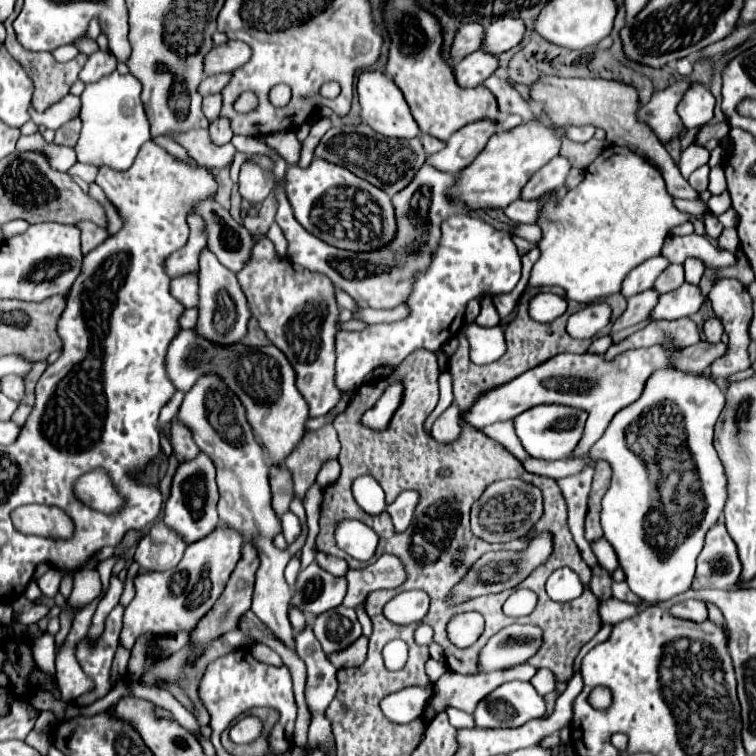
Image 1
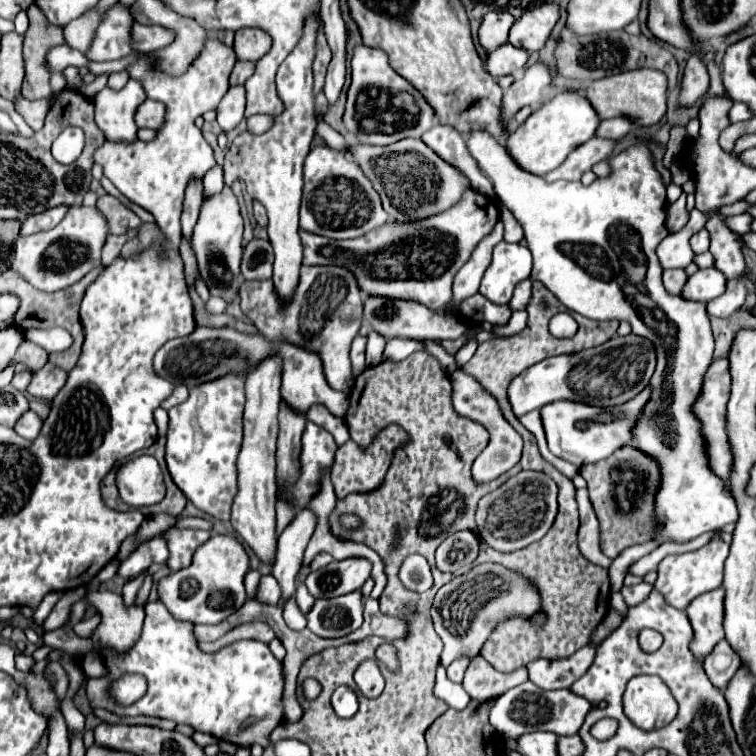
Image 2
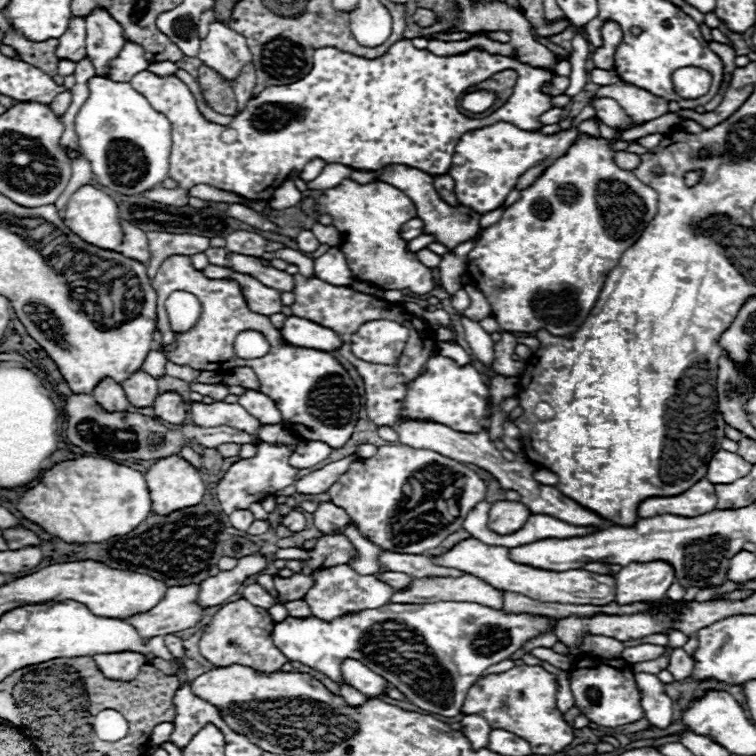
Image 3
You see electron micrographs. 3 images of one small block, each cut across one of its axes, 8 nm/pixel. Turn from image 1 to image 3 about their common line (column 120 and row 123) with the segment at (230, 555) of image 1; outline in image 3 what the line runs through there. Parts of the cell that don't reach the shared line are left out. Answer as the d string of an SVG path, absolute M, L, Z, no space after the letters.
M618 80L616 84L610 86L600 86L600 90L596 92L596 97L614 98L620 108L628 114L628 118L632 120L634 126L646 124L658 116L668 114L668 102L660 96L654 96L638 86L626 84L622 80Z

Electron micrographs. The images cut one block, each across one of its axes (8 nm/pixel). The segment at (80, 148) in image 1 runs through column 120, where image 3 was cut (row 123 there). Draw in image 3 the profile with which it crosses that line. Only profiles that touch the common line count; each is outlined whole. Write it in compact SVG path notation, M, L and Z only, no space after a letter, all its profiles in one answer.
M102 76L88 80L90 96L76 114L74 128L80 150L92 166L98 184L124 196L138 196L168 178L170 122L128 82L112 82Z

